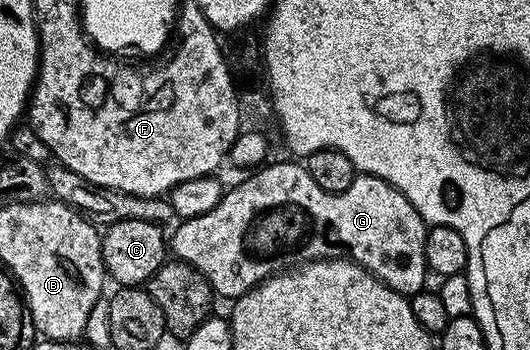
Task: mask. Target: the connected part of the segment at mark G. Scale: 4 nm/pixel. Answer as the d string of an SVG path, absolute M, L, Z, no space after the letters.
M271 161L248 175L251 176L241 180L236 187L228 186L221 201L217 201L209 213L182 220L174 228L176 231L169 235L170 254L200 271L211 282L211 290L216 296L224 295L228 301L234 301L280 271L295 269L316 259L340 257L367 268L386 287L400 291L402 295L410 297L424 290L426 283L423 282L429 278L425 255L429 227L417 209L413 209L411 202L393 185L376 175L359 173L345 193L325 193L321 185L313 185L313 177L309 177L302 162Z

